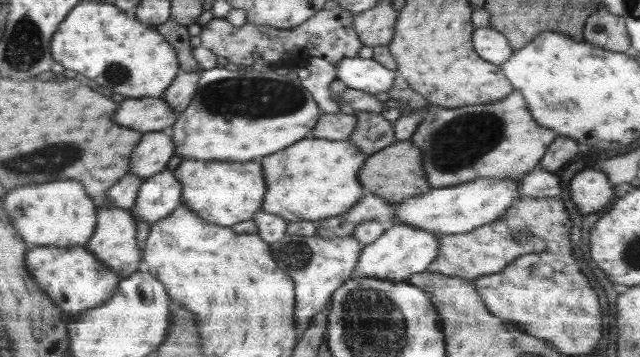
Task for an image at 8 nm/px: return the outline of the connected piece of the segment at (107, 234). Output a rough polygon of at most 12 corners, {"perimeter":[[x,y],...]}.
{"perimeter":[[98,205],[84,246],[123,279],[144,267],[130,209]]}

